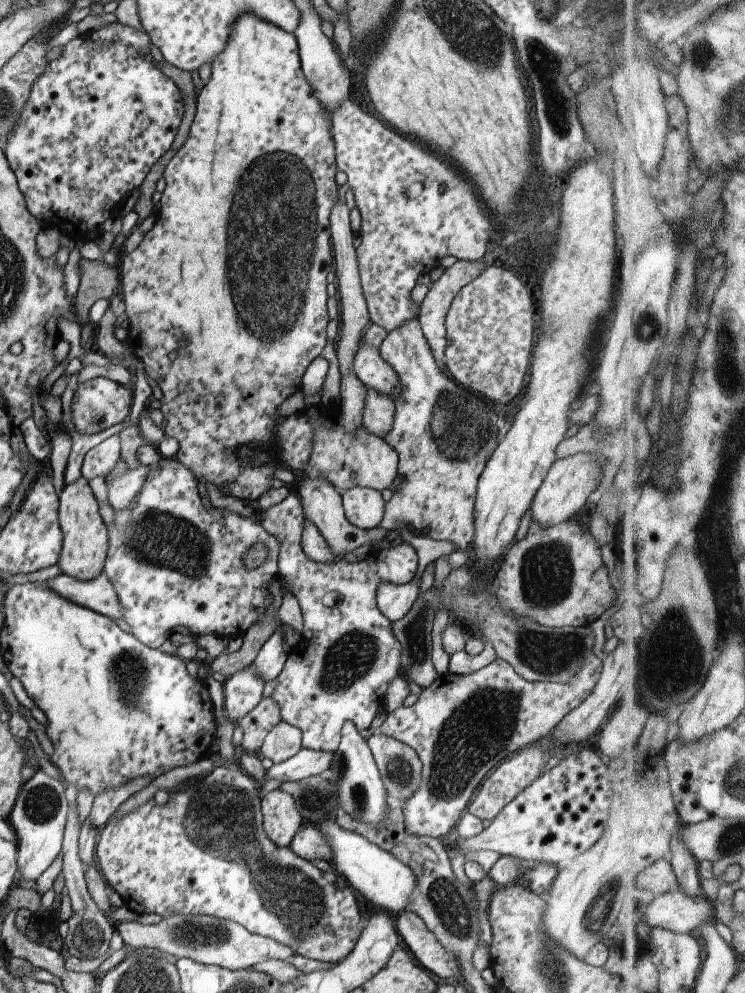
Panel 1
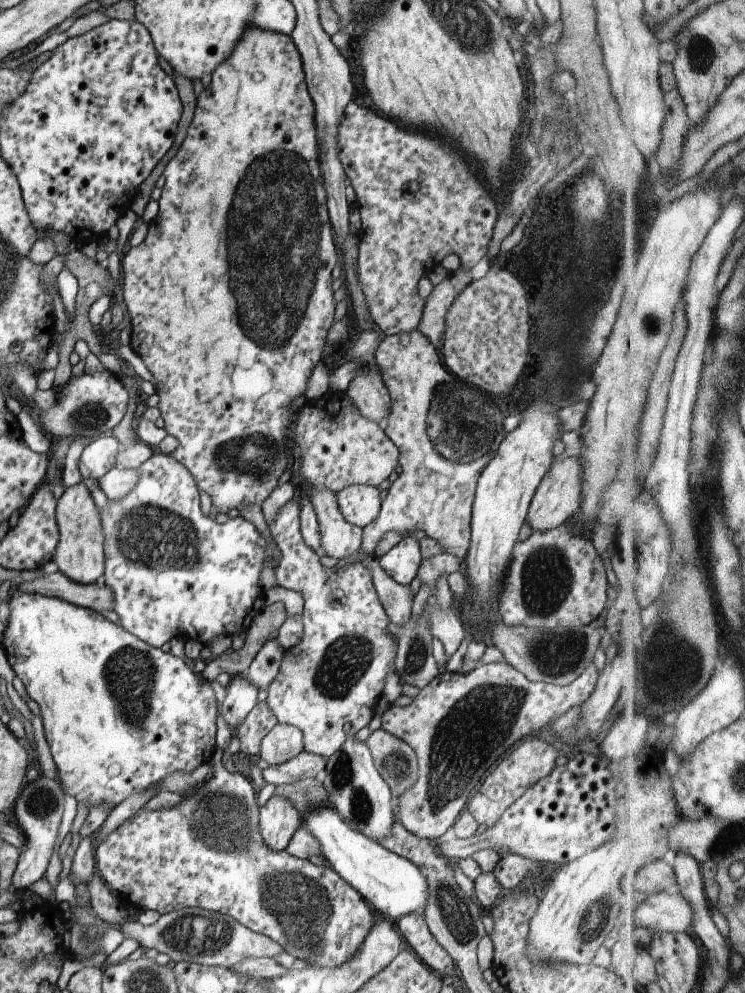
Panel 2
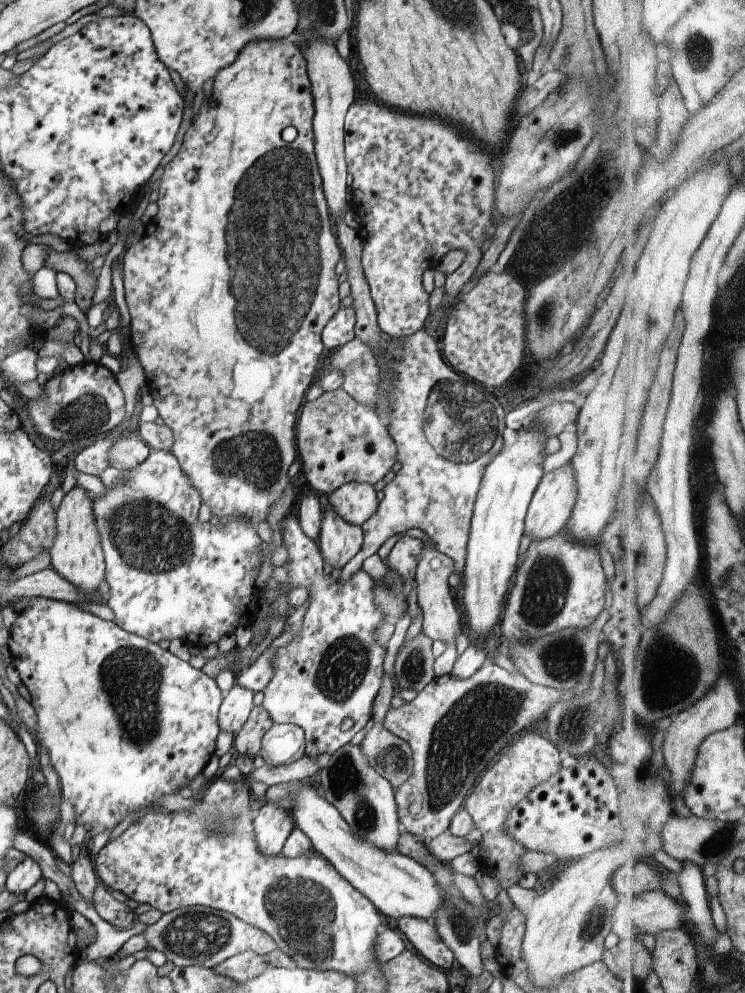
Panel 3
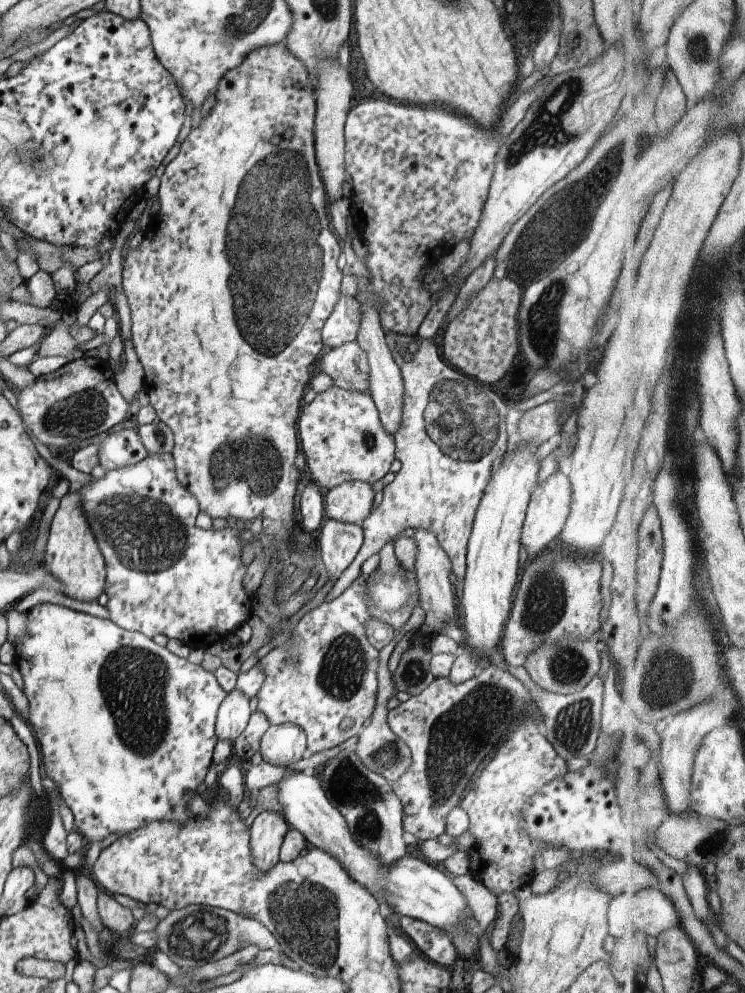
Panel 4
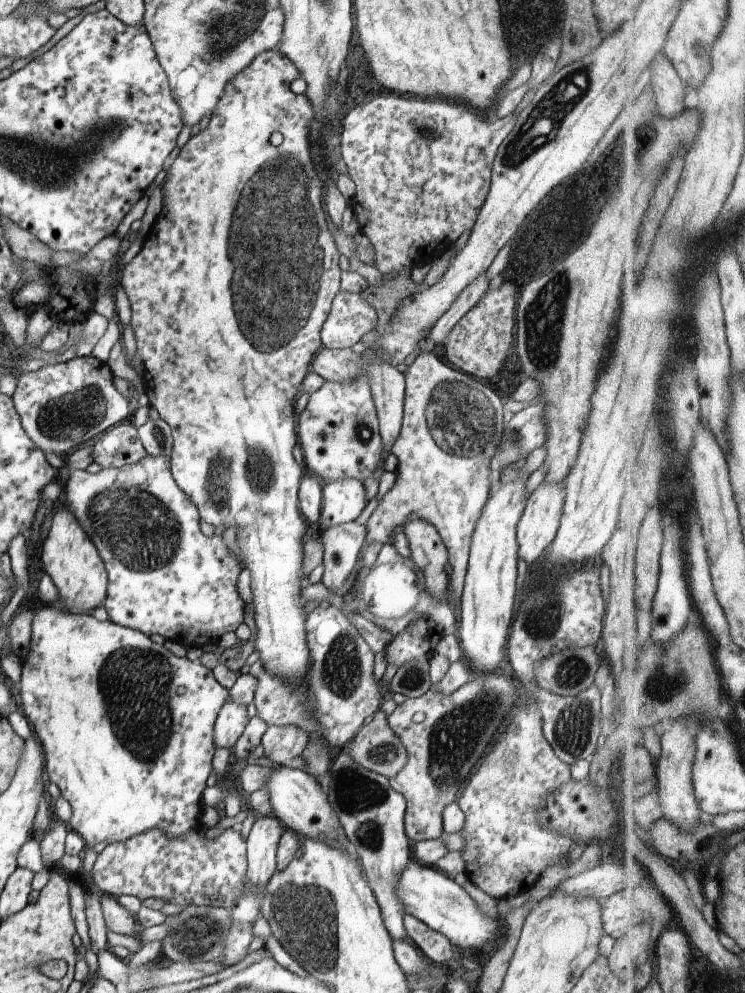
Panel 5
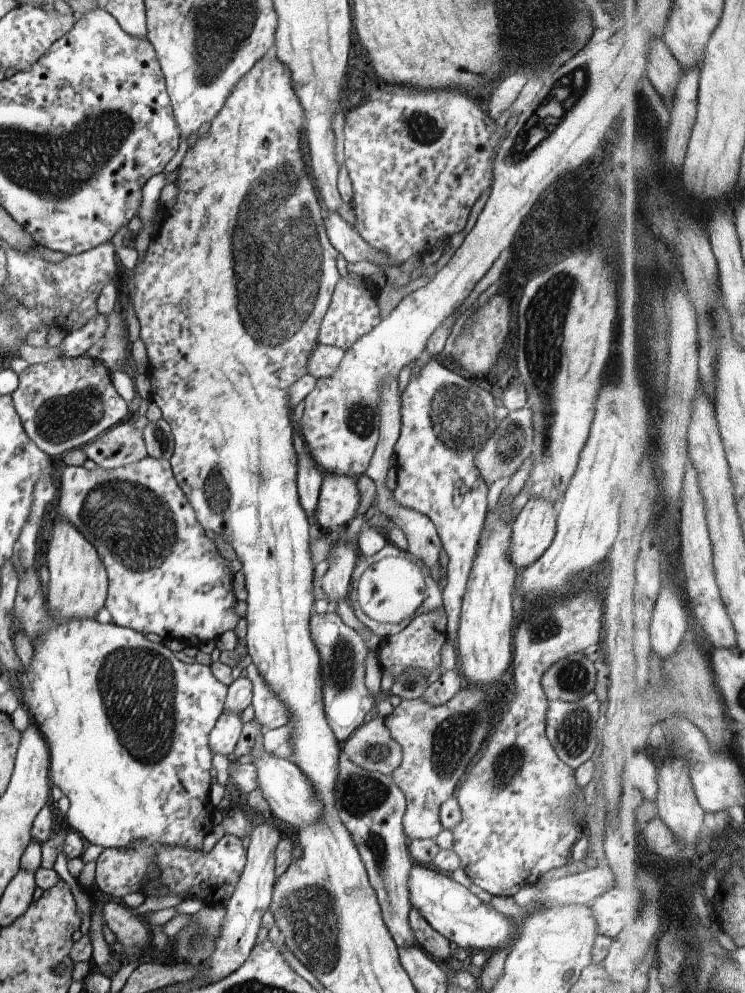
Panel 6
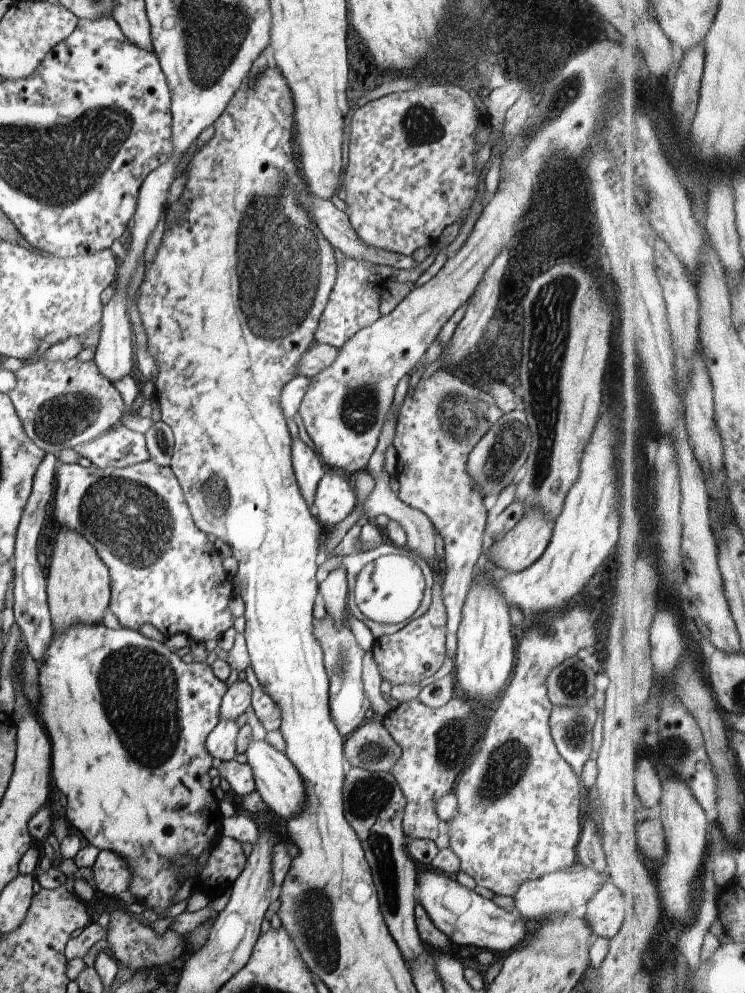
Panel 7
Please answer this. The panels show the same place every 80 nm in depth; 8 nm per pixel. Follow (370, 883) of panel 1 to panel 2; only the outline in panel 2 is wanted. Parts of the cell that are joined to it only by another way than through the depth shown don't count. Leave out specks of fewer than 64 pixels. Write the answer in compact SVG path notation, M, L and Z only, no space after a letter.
M334 808L317 809L302 820L302 827L318 839L326 863L386 919L395 923L401 916L423 912L428 885L423 872L414 863L386 850L365 834L354 831Z

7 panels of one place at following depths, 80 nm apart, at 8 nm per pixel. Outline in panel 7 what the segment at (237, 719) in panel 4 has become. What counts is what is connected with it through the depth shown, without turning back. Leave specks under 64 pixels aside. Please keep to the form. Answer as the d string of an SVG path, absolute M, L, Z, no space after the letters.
M220 719L207 736L208 752L220 760L232 760L237 754L237 738L240 729L236 719Z

